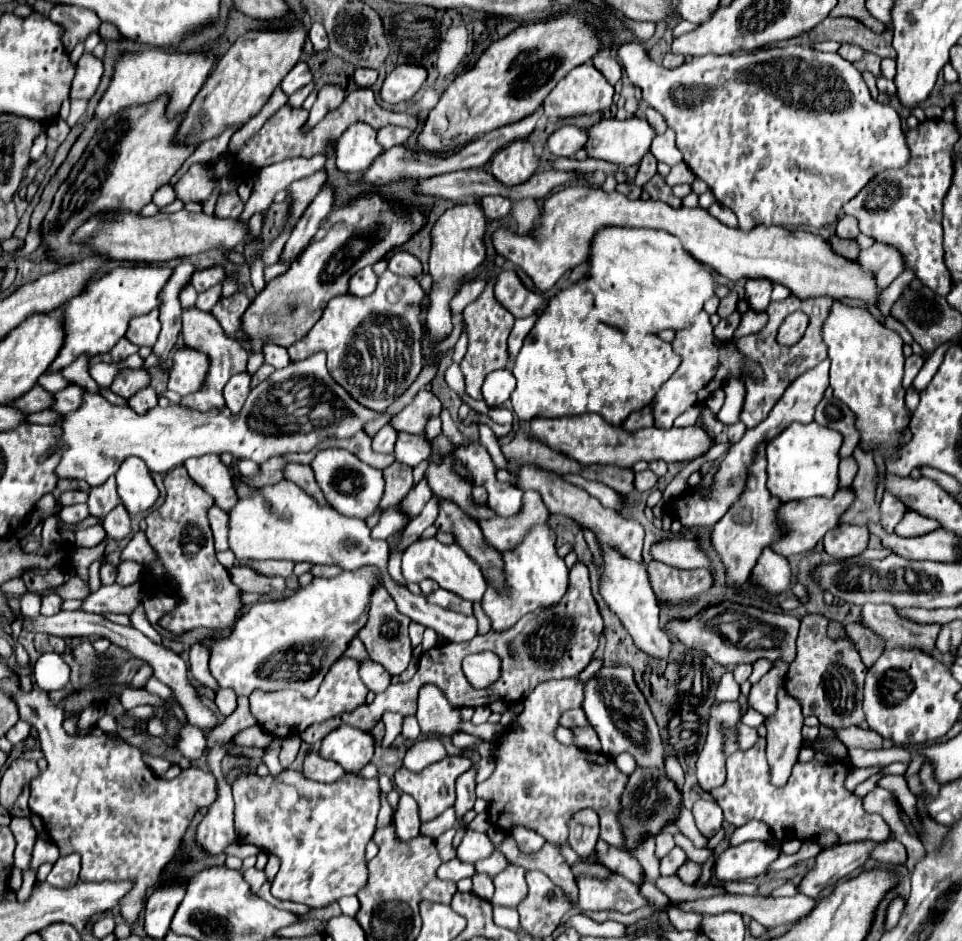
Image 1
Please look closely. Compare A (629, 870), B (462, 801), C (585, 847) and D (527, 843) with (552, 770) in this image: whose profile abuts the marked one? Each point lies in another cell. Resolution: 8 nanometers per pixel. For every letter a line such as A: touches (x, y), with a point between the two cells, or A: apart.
A: touches (610, 844)
B: touches (474, 790)
C: touches (579, 811)
D: touches (530, 830)

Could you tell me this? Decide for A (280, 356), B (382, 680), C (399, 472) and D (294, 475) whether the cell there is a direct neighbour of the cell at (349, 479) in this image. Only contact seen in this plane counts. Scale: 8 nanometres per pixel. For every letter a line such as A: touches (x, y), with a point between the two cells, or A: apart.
A: apart
B: apart
C: touches (383, 489)
D: touches (317, 484)

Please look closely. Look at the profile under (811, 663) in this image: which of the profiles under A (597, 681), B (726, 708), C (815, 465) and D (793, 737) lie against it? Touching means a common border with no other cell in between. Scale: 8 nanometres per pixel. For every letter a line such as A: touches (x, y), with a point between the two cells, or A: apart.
A: apart
B: apart
C: apart
D: touches (795, 699)

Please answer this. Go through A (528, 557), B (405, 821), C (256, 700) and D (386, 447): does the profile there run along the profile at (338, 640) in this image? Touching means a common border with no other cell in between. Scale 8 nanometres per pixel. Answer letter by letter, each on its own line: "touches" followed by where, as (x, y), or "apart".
A: apart
B: apart
C: touches (276, 691)
D: apart

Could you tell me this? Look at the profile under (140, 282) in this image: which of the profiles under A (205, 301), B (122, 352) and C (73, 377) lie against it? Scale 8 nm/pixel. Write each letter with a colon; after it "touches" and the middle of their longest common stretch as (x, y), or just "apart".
A: apart
B: touches (108, 351)
C: touches (76, 359)

